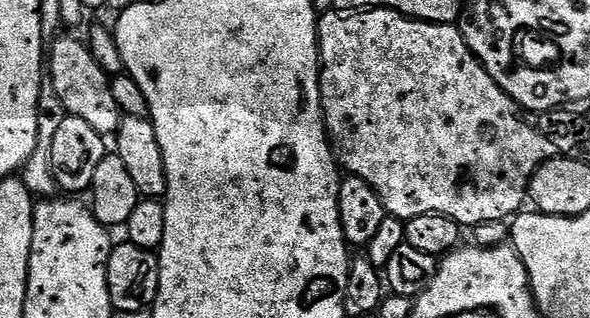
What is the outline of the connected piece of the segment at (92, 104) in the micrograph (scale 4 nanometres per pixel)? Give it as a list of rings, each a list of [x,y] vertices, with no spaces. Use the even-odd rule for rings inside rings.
[[[59,36],[48,50],[48,75],[55,85],[55,90],[60,101],[64,104],[66,113],[69,116],[80,116],[80,120],[85,120],[87,124],[92,124],[96,132],[103,136],[117,135],[118,126],[124,117],[116,104],[116,99],[112,97],[110,87],[111,75],[100,68],[96,62],[89,45],[78,38],[65,38]]]

